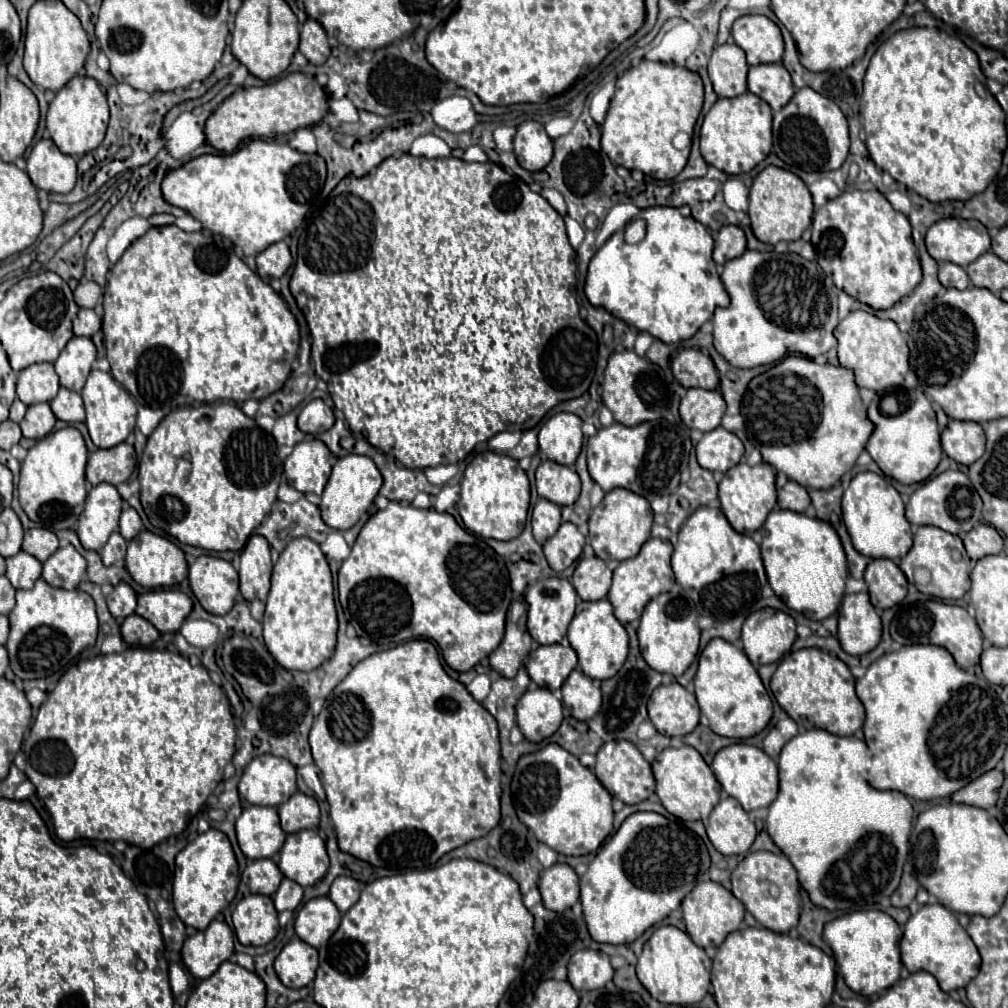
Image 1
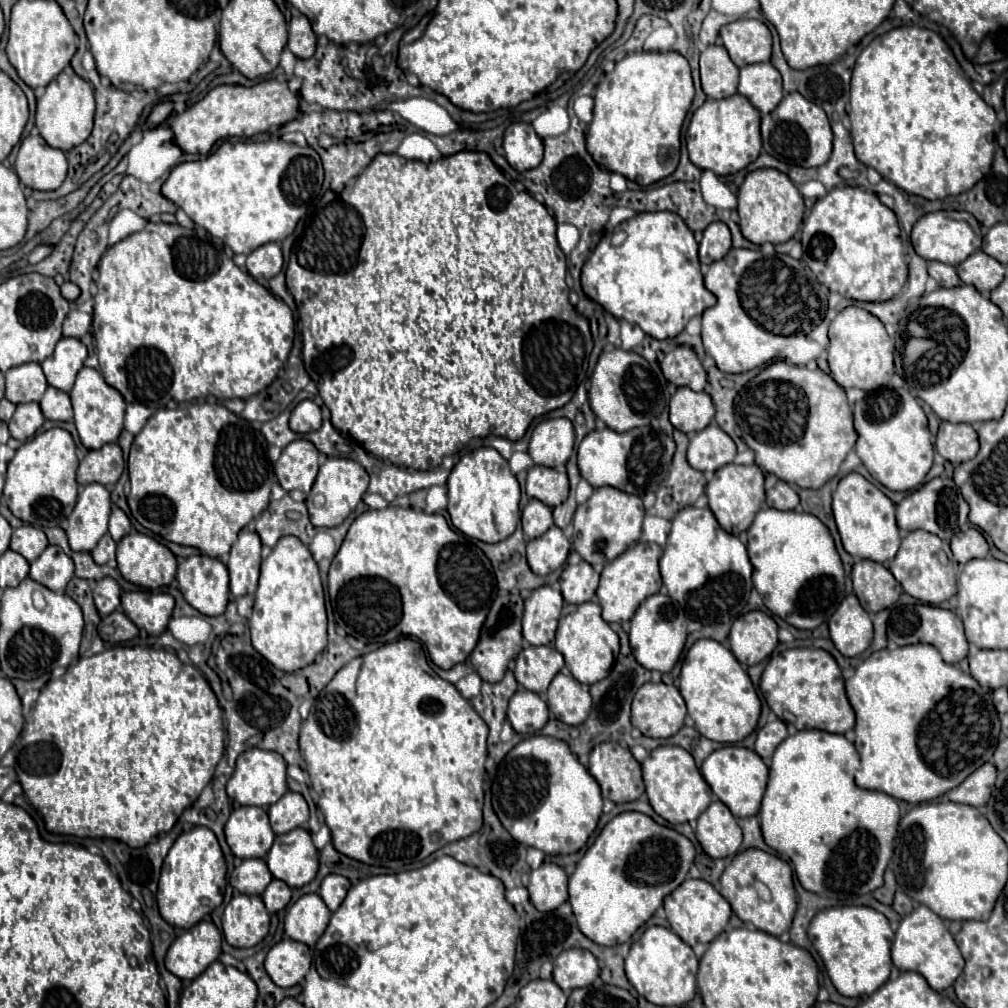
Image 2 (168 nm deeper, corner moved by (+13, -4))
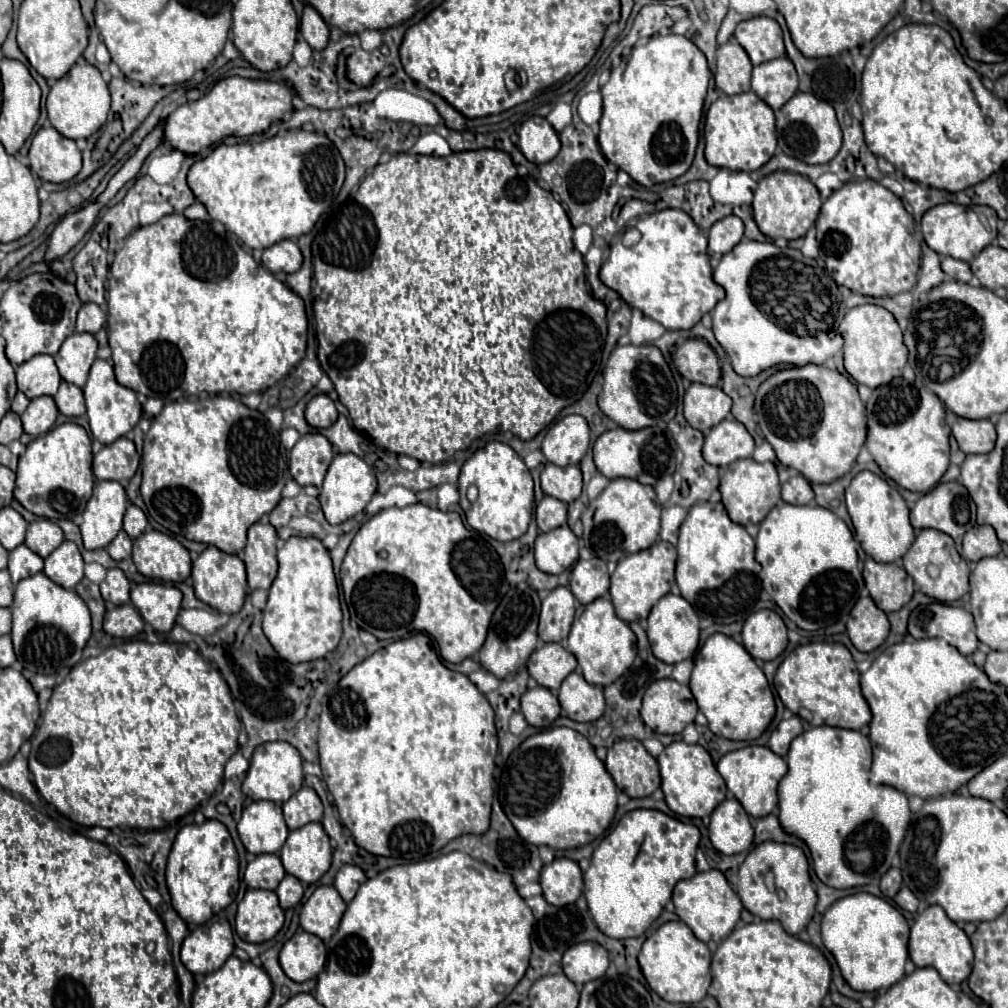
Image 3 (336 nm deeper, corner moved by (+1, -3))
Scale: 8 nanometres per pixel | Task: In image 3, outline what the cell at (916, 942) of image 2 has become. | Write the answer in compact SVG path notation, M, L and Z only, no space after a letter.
M928 905L910 927L908 955L916 967L934 967L948 985L960 985L964 979L968 979L974 963L968 935L954 921L950 921L944 909L938 905Z

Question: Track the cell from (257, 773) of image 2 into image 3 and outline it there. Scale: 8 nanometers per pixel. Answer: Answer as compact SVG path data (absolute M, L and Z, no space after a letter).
M272 741L254 749L250 769L242 783L242 793L250 797L252 801L264 799L264 801L274 801L274 803L284 803L302 787L302 781L304 781L302 757L298 749L286 741Z

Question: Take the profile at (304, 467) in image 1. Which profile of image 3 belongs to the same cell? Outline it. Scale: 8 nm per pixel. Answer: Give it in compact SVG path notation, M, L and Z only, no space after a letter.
M320 433L300 437L290 451L290 473L298 485L322 487L324 475L332 461L332 445Z

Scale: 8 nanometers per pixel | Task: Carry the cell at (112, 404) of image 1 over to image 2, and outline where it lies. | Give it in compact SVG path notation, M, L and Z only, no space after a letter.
M82 368L76 376L76 384L70 392L70 400L74 406L74 424L78 428L80 440L86 448L102 448L104 444L116 442L124 428L124 412L126 402L116 388L110 388L102 374L96 368Z

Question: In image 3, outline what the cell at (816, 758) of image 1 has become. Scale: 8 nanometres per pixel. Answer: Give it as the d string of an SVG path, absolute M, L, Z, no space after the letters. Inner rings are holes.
M812 727L794 739L786 755L788 773L778 785L778 819L788 835L802 839L812 855L818 879L834 889L852 889L876 883L890 869L910 824L908 797L894 787L872 783L872 747L868 735L840 727ZM856 831L856 839L848 839Z

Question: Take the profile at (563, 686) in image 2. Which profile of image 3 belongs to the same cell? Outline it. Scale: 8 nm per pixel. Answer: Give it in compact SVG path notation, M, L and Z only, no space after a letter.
M572 671L558 691L560 715L572 721L592 723L604 713L604 695L602 689L590 685L580 673Z

